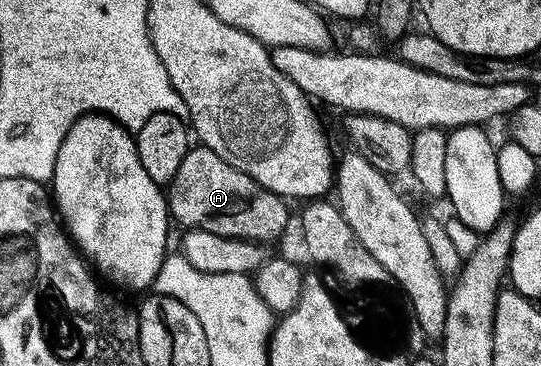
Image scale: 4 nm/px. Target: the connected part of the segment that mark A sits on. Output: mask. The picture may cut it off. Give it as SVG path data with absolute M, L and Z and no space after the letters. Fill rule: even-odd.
M203 146L189 147L182 166L178 166L178 174L166 185L166 199L169 217L184 230L209 231L264 246L267 240L278 239L288 224L285 197L266 190L250 174L242 174L242 170Z

